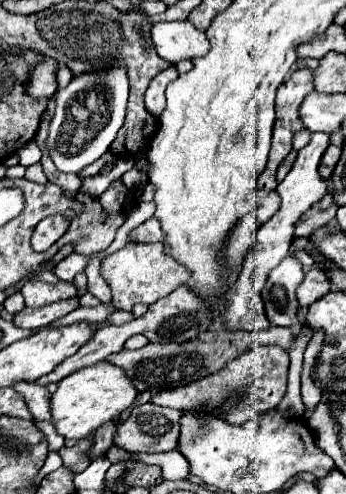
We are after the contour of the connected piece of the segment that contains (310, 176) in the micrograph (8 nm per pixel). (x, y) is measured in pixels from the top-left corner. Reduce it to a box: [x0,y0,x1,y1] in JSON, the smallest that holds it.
[224,132,330,330]

